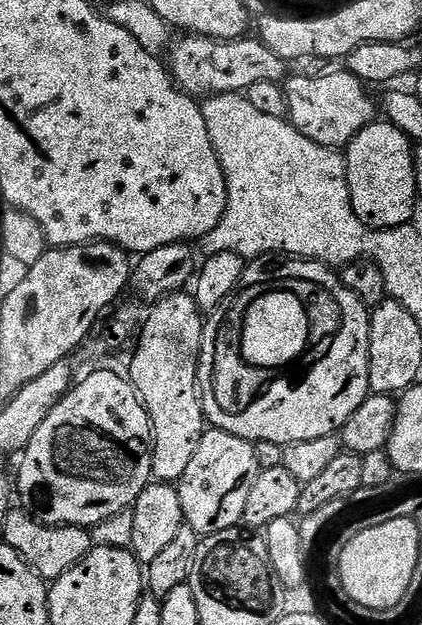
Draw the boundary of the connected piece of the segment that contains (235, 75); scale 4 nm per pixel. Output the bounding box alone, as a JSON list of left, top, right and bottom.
[170,34,285,97]

